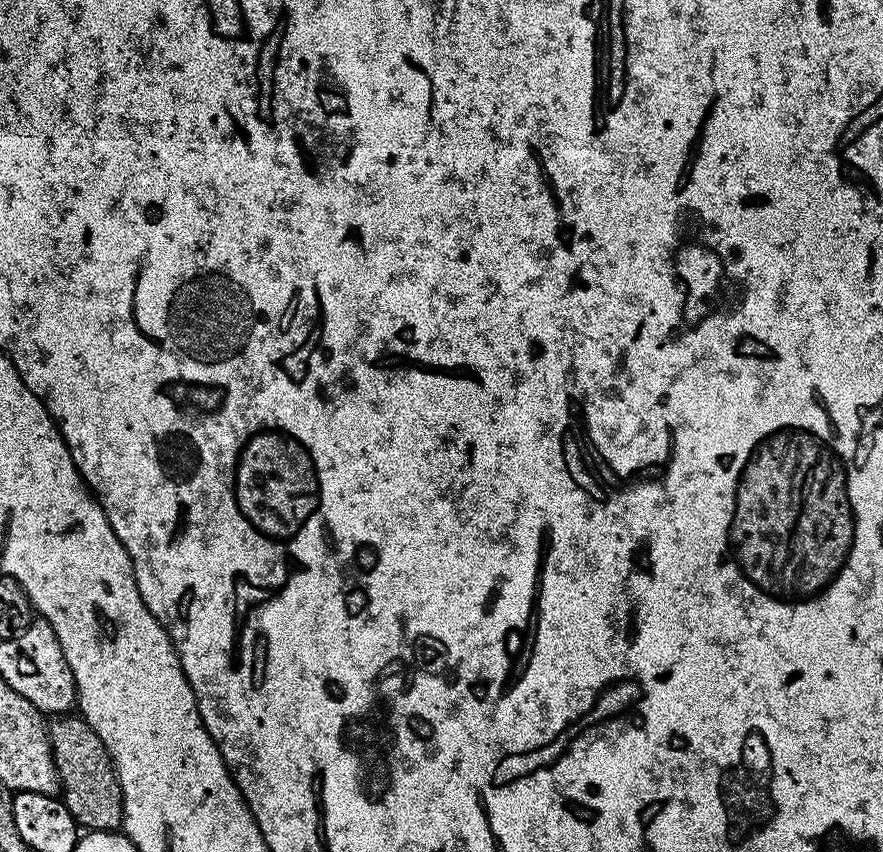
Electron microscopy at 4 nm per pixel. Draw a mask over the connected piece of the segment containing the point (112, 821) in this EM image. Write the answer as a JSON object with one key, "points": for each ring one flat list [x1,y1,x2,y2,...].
{"points":[[62,714,49,721,48,740,51,742,56,773,60,778,63,802,77,825,87,831,119,831,124,820,124,795,101,736,83,717]]}

